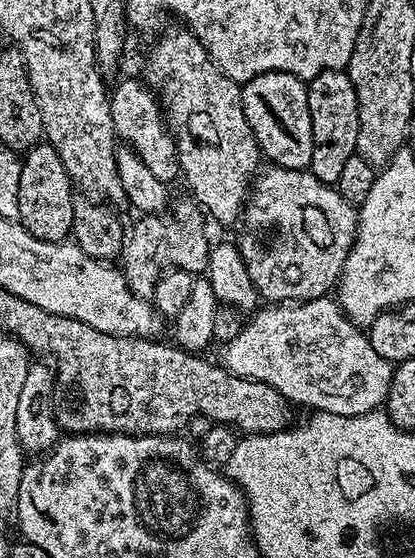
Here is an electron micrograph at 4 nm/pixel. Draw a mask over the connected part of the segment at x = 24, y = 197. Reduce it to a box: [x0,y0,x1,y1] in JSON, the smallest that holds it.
[16,143,75,241]

